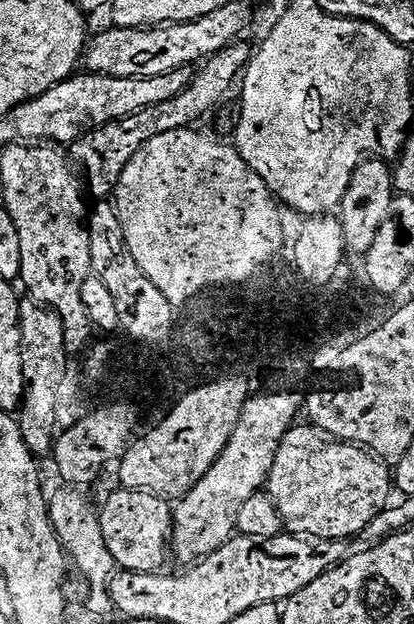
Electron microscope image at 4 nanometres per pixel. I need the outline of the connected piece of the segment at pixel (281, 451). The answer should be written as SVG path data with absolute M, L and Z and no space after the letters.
M295 423L282 437L269 475L264 482L280 511L285 528L298 535L352 537L360 532L391 500L392 469L383 458L352 441L340 441L319 425Z

